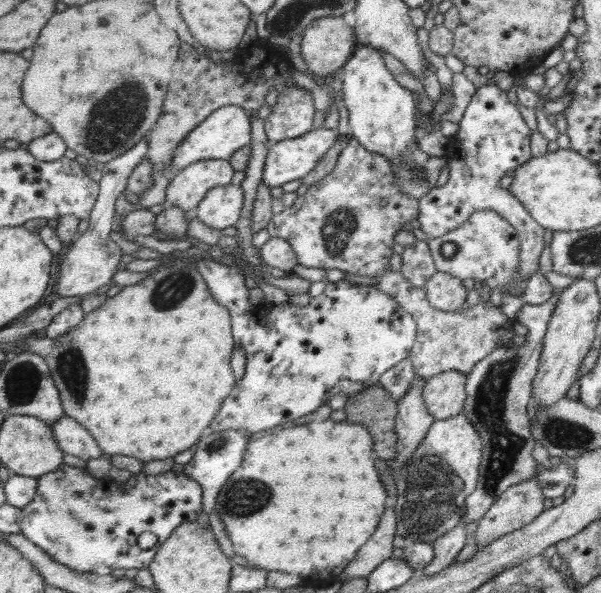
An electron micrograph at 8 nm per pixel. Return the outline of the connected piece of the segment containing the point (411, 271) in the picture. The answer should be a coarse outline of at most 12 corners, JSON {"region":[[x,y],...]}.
{"region":[[428,240],[401,253],[401,273],[423,288],[437,272]]}

